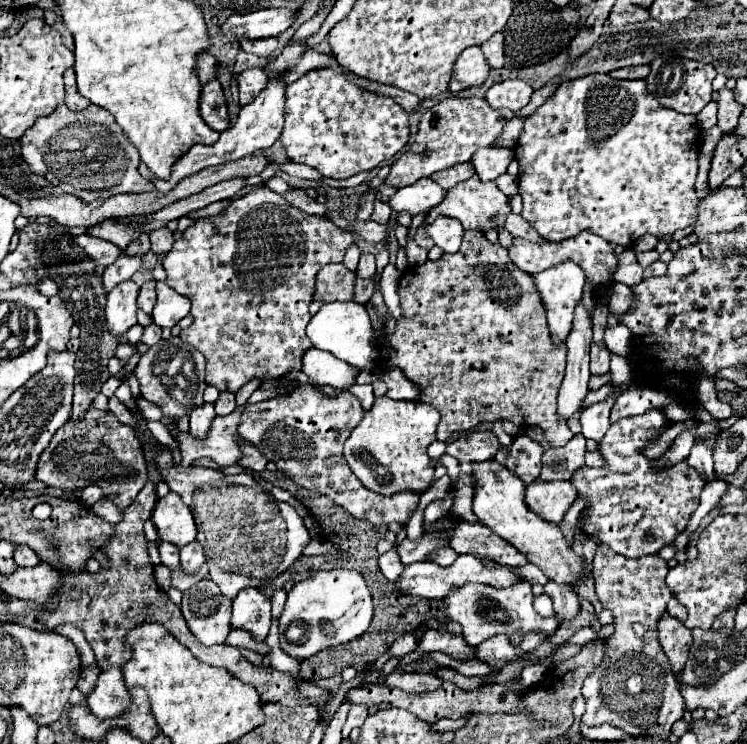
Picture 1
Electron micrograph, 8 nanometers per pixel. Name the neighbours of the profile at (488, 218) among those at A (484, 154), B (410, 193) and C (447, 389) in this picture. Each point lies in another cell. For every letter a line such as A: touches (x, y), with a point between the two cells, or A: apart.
A: touches (481, 180)
B: touches (436, 205)
C: touches (475, 229)

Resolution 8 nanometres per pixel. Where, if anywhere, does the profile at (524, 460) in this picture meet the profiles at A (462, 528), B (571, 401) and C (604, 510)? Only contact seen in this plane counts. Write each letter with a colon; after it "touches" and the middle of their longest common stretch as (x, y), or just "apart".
A: apart
B: apart
C: apart

